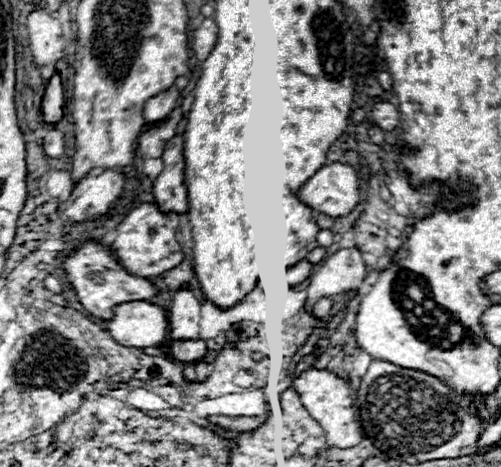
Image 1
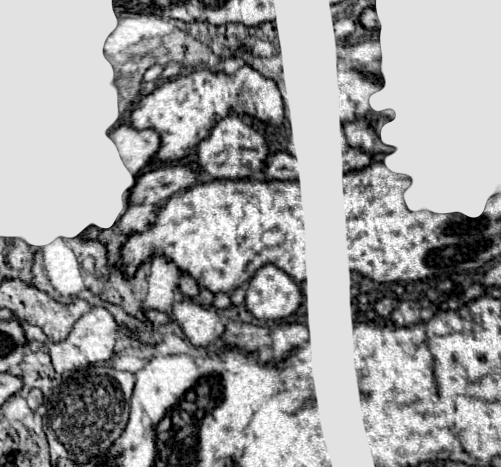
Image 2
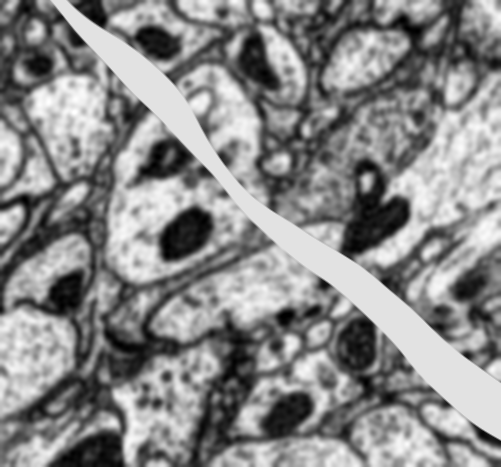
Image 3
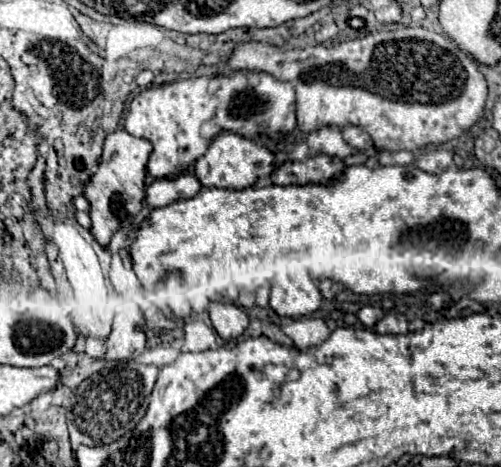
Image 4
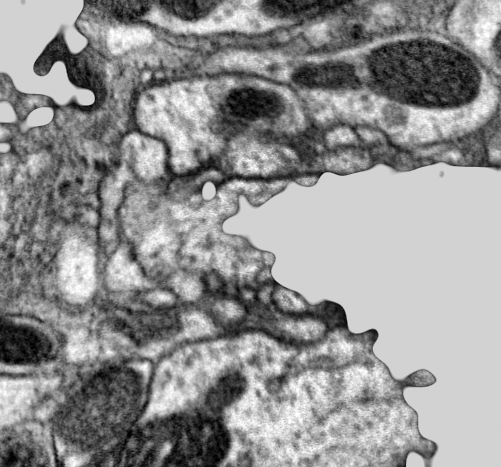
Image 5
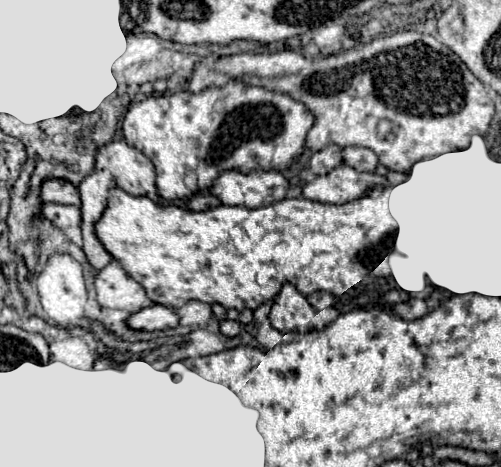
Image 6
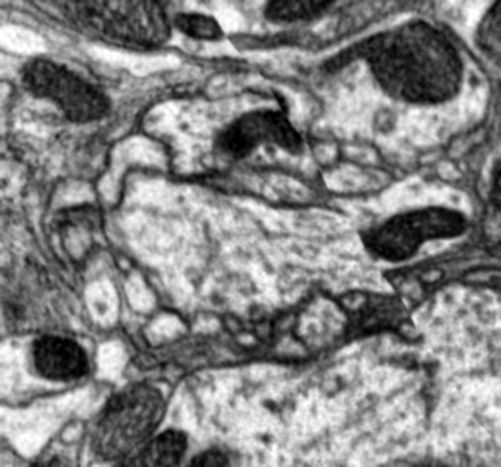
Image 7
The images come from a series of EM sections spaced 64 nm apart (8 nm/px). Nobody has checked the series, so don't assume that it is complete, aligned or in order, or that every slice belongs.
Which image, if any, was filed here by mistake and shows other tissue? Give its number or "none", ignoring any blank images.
3

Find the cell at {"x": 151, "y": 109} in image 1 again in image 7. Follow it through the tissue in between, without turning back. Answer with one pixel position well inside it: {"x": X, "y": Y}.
{"x": 364, "y": 155}

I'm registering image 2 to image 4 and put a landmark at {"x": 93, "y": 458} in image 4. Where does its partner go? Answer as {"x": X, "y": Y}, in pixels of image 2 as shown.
{"x": 73, "y": 465}

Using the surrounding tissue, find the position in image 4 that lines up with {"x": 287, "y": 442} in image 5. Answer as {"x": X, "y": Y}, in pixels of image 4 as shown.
{"x": 292, "y": 444}

